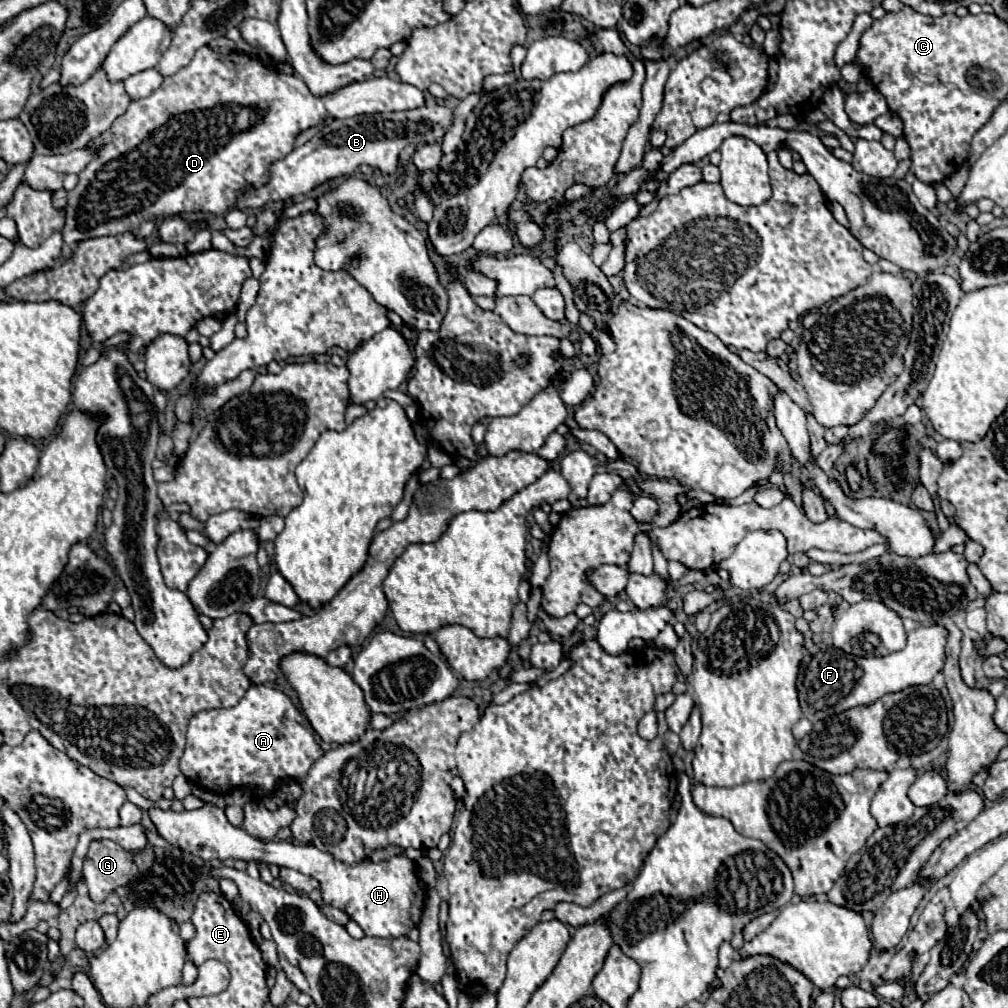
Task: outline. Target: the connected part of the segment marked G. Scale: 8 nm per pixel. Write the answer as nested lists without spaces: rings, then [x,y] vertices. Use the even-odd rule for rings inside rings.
[[[99,839],[89,845],[89,853],[83,863],[83,877],[93,901],[101,903],[107,895],[129,881],[133,867],[133,855],[111,839]]]

